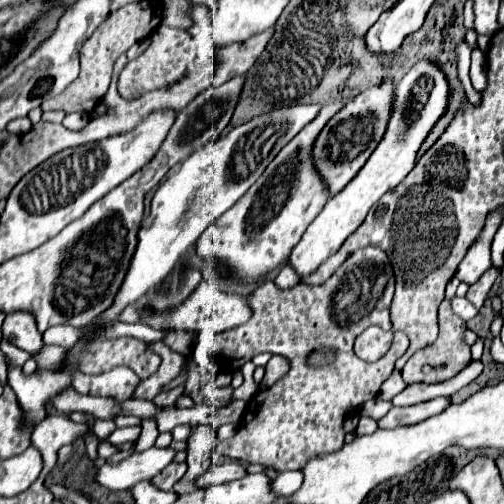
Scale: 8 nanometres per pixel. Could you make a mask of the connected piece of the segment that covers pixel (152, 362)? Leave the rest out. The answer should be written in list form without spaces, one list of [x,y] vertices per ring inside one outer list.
[[[123,336],[115,340],[95,340],[91,348],[87,348],[87,356],[79,360],[79,372],[83,374],[103,374],[115,366],[131,368],[141,380],[156,372],[161,364],[161,357],[149,352],[149,344]]]

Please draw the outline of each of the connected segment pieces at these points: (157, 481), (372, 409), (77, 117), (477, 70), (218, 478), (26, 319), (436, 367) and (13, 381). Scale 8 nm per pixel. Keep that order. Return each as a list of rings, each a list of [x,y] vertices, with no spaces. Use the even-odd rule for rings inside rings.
[[[171,462],[163,472],[159,472],[159,476],[153,476],[151,482],[153,482],[159,490],[167,492],[167,490],[171,490],[171,488],[183,478],[185,470],[187,470],[185,464],[175,464],[175,462]]]
[[[375,398],[375,400],[369,400],[365,406],[361,406],[360,412],[358,410],[358,414],[379,420],[379,418],[389,410],[389,408],[391,408],[391,402],[383,402],[383,400]]]
[[[67,114],[63,120],[63,126],[69,130],[83,130],[87,126],[87,122],[89,122],[89,118],[83,114]]]
[[[476,48],[471,53],[469,76],[474,89],[482,92],[487,86],[487,60],[483,52]]]
[[[229,462],[229,464],[223,464],[223,466],[211,466],[203,476],[199,476],[195,480],[195,488],[225,484],[225,482],[231,482],[231,480],[239,480],[245,474],[247,474],[245,468],[237,462]]]
[[[19,310],[19,312],[7,314],[2,325],[2,335],[11,344],[15,344],[17,348],[21,348],[33,356],[43,348],[41,334],[37,330],[37,320],[31,312]]]
[[[443,300],[443,304],[439,306],[439,338],[437,338],[431,346],[427,346],[427,348],[423,348],[423,350],[417,350],[417,352],[407,360],[405,368],[401,370],[403,380],[405,380],[407,384],[417,384],[417,382],[439,384],[439,382],[445,382],[445,380],[453,378],[455,374],[459,374],[459,372],[471,362],[471,352],[469,352],[469,346],[467,346],[465,336],[463,336],[463,334],[465,334],[465,328],[467,328],[465,320],[459,318],[457,314],[453,314],[453,310],[451,310],[451,300]],[[425,364],[433,366],[433,372],[431,372],[431,374],[423,374],[423,372],[421,372],[421,368],[423,368]]]
[[[7,358],[5,364],[9,370],[7,372],[9,386],[17,394],[17,400],[25,410],[25,418],[31,426],[39,424],[45,418],[45,406],[49,404],[49,398],[71,386],[71,376],[67,370],[65,372],[37,370],[31,376],[25,376],[21,368],[13,366]]]

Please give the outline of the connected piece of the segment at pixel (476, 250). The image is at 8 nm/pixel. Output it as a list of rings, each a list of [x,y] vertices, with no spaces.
[[[499,208],[499,212],[491,212],[491,216],[487,218],[487,226],[483,230],[483,234],[479,236],[479,240],[469,248],[467,256],[463,258],[463,262],[457,268],[457,278],[465,284],[475,284],[483,272],[487,268],[491,268],[491,240],[493,234],[497,232],[499,224],[503,220],[503,208]]]

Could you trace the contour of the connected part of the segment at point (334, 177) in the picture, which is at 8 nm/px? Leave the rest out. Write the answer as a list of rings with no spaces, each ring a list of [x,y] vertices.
[[[383,80],[349,100],[321,130],[315,146],[313,146],[313,160],[327,182],[331,196],[341,192],[363,168],[371,152],[377,148],[379,140],[383,140],[383,132],[387,130],[387,120],[391,116],[391,100],[395,98],[393,80]]]

